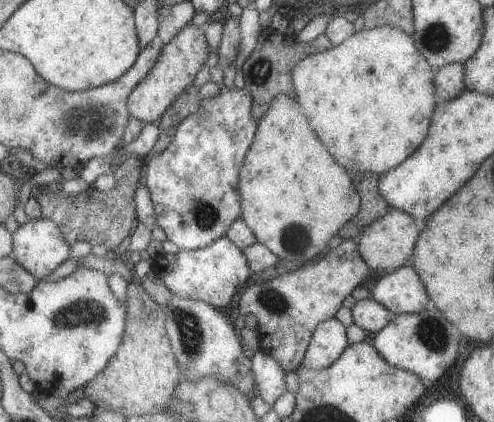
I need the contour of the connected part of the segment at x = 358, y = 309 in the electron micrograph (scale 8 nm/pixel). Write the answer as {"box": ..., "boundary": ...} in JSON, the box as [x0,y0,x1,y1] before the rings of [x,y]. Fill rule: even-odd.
{"box":[351,299,395,335],"boundary":[[[373,299],[358,300],[351,312],[354,316],[354,323],[366,334],[372,333],[373,335],[390,324],[390,320],[395,316],[394,312]]]}

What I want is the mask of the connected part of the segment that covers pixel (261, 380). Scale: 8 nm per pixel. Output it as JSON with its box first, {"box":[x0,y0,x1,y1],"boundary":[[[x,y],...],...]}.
{"box":[251,351,287,406],"boundary":[[[256,351],[251,362],[255,395],[273,406],[278,398],[287,392],[286,380],[284,379],[287,372],[272,356],[261,351]]]}

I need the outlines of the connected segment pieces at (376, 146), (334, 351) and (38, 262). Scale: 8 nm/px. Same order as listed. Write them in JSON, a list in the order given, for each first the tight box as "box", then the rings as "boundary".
[{"box":[292,24,438,176],"boundary":[[[388,24],[354,32],[342,44],[310,54],[292,68],[297,100],[312,130],[320,136],[334,160],[348,172],[370,172],[378,176],[400,166],[426,140],[438,102],[434,76],[435,70],[418,52],[413,36]]]},{"box":[301,318,348,368],"boundary":[[[332,318],[318,324],[316,330],[312,332],[308,350],[304,356],[304,361],[301,366],[306,368],[328,368],[332,366],[342,352],[348,348],[348,338],[344,324],[339,322],[337,318]]]},{"box":[12,218,71,279],"boundary":[[[48,218],[29,219],[12,234],[14,260],[34,278],[43,279],[71,258],[70,243]]]}]

